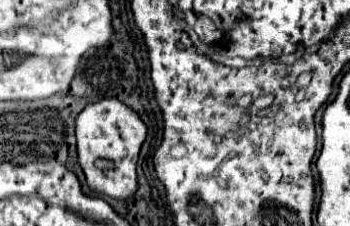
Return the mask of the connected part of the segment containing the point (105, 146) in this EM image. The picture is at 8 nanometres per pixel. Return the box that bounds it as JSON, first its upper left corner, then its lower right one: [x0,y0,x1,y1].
[77,98,145,198]

